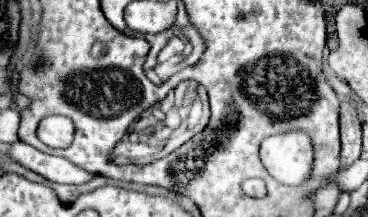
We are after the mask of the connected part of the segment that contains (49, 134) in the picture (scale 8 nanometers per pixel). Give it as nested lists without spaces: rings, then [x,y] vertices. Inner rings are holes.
[[[46,116],[40,120],[36,134],[50,148],[64,148],[68,142],[72,142],[74,126],[64,116]]]

